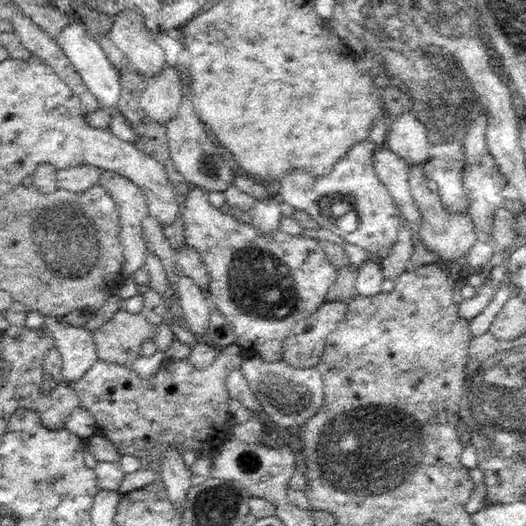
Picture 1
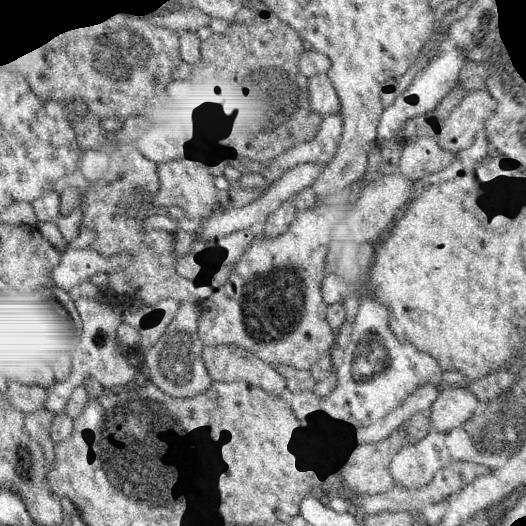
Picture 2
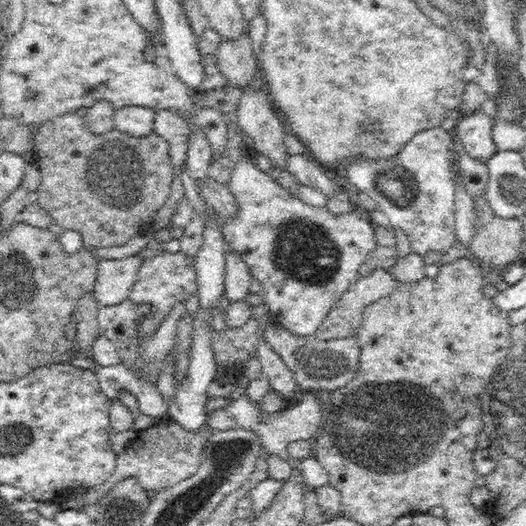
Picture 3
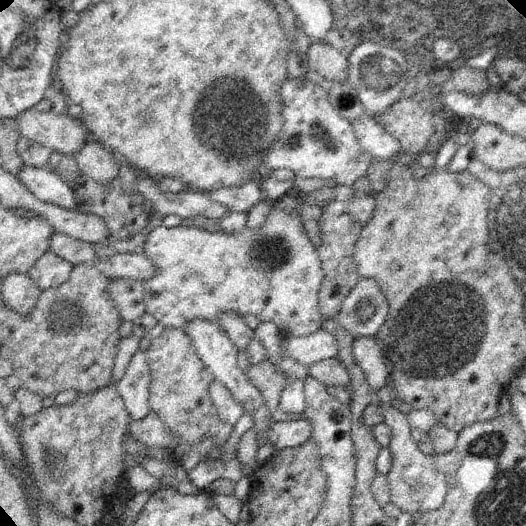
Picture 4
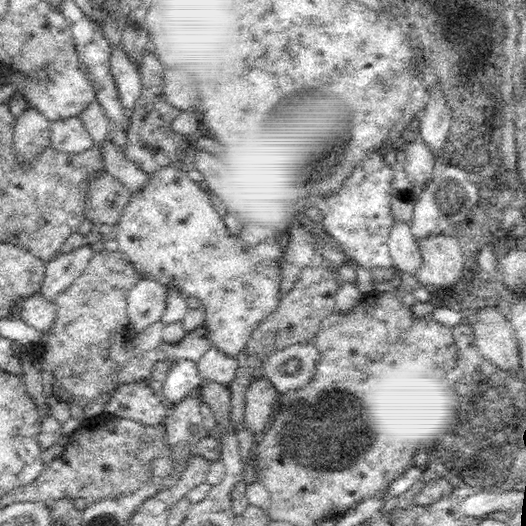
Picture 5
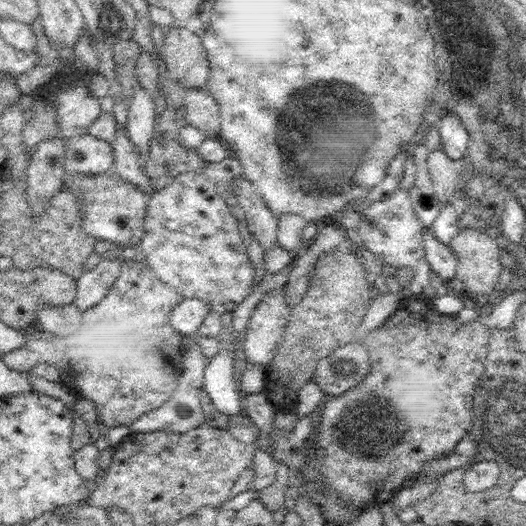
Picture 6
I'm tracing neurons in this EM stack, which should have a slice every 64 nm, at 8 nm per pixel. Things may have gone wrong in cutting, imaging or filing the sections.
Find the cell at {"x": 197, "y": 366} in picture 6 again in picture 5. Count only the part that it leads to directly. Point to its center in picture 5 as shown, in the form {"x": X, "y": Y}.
{"x": 137, "y": 401}

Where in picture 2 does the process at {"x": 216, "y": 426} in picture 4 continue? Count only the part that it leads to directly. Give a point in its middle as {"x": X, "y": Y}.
{"x": 181, "y": 184}

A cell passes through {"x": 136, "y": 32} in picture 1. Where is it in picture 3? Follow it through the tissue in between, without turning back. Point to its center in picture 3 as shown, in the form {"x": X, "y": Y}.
{"x": 224, "y": 14}

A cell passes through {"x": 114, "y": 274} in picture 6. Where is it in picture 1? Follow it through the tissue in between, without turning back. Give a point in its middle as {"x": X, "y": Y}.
{"x": 77, "y": 347}

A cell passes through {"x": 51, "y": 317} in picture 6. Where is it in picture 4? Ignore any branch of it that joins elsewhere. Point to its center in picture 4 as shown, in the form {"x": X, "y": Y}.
{"x": 152, "y": 429}

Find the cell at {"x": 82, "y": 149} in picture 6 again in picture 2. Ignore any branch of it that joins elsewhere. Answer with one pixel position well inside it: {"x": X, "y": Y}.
{"x": 324, "y": 101}

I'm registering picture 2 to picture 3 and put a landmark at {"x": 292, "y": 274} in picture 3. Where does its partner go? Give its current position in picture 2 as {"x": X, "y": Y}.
{"x": 245, "y": 302}

